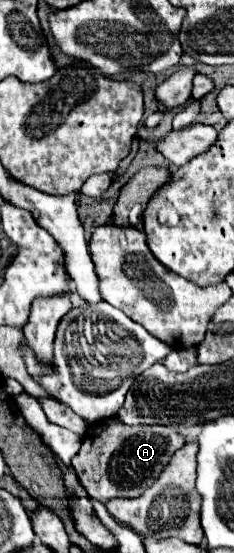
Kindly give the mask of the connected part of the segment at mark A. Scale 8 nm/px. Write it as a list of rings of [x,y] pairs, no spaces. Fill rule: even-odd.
[[[110,417],[100,423],[92,423],[86,431],[80,451],[72,457],[72,467],[78,473],[82,487],[90,499],[102,503],[110,499],[134,499],[142,495],[166,467],[176,449],[184,445],[184,439],[164,425],[136,425],[128,427]]]

